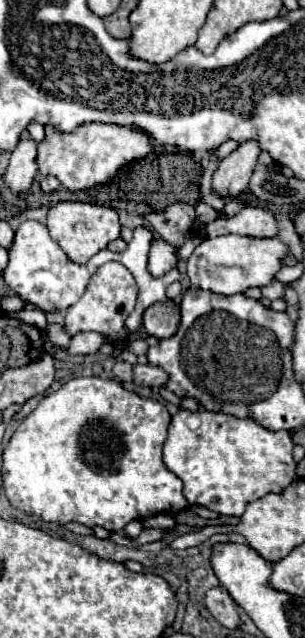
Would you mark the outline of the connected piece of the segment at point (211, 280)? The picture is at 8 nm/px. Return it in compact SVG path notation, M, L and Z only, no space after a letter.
M239 235L207 237L203 239L187 261L187 275L195 287L219 293L235 295L249 287L263 287L273 281L275 273L281 269L281 259L287 255L287 247L277 239L255 239Z

